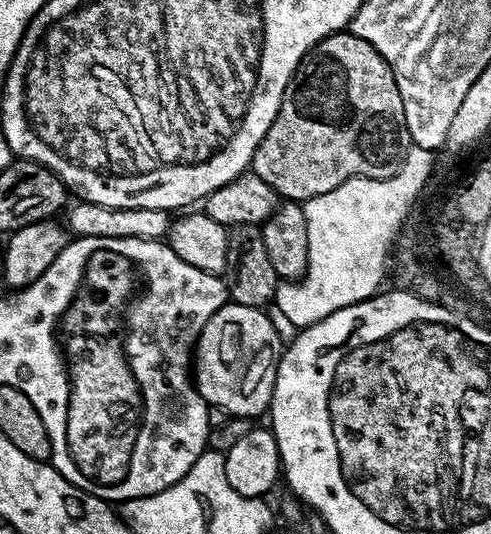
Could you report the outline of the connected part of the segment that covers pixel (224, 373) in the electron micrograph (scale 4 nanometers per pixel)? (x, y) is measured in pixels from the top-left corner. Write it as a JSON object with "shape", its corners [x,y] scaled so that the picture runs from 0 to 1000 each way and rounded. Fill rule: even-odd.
{"shape":[[[473,564],[460,566],[413,609],[397,652],[397,723],[426,760],[446,760],[468,779],[513,787],[515,777],[538,779],[556,753],[556,723],[564,704],[564,676],[576,655],[572,627],[564,612],[540,592],[530,575],[505,575]]]}

